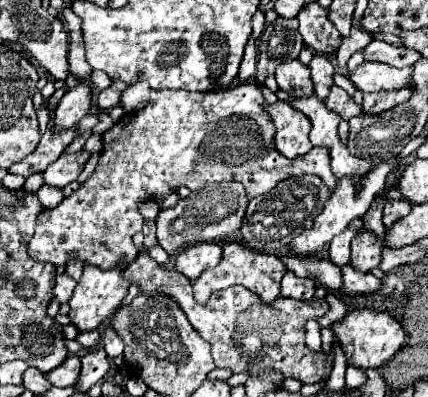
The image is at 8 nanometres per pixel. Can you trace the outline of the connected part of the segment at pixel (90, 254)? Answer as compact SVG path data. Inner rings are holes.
M253 81L233 85L217 93L189 93L173 89L151 91L151 99L143 109L125 113L109 131L103 133L103 151L89 179L57 207L43 209L39 213L35 235L29 241L29 257L53 263L55 267L65 267L71 257L103 269L127 267L139 255L131 241L133 233L141 231L145 221L139 213L139 205L143 201L159 201L175 193L181 185L195 191L217 181L239 181L247 191L247 199L253 199L269 193L283 179L311 173L321 177L329 187L335 187L337 179L329 169L329 151L325 147L313 147L313 153L299 155L299 159L287 159L275 151L275 127L271 127L271 115L263 111L263 103L263 89Z

